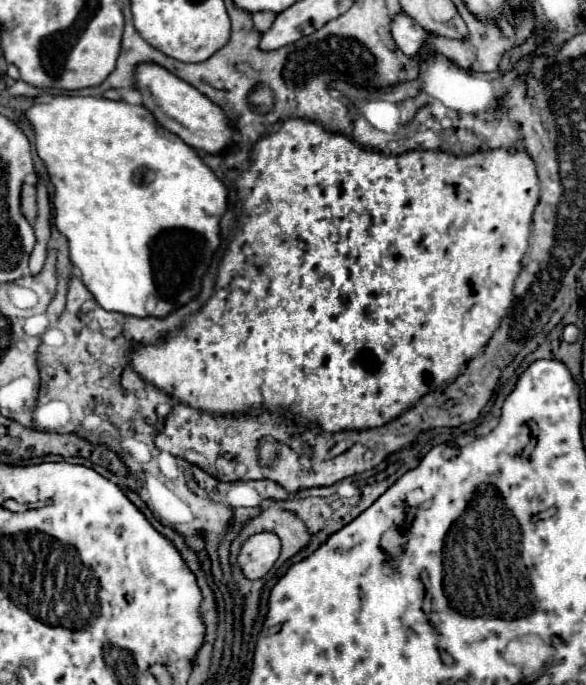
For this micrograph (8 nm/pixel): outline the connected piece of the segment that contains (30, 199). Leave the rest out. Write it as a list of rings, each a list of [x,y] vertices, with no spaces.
[[[23,184],[23,190],[21,190],[21,212],[23,212],[23,216],[27,218],[29,224],[35,222],[35,216],[37,216],[37,206],[35,206],[35,186]]]

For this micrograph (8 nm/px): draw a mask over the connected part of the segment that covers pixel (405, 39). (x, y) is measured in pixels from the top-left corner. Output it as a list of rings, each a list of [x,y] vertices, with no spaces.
[[[397,12],[391,18],[391,36],[403,54],[415,56],[421,44],[425,42],[427,32],[419,24],[415,24],[415,20],[411,20],[407,14]]]

